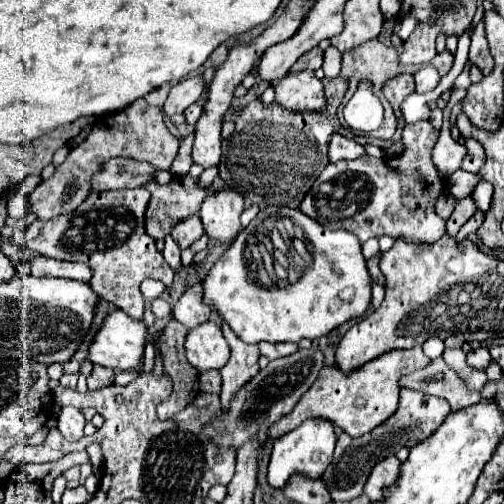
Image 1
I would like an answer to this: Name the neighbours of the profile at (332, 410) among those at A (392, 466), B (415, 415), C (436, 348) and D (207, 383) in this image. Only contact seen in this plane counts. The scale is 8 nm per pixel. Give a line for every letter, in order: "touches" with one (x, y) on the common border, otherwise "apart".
A: apart
B: touches (377, 425)
C: touches (425, 353)
D: apart

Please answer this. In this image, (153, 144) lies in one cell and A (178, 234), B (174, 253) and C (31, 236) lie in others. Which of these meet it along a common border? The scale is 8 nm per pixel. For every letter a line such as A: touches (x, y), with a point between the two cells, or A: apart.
A: apart
B: apart
C: touches (65, 213)

